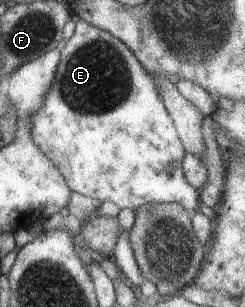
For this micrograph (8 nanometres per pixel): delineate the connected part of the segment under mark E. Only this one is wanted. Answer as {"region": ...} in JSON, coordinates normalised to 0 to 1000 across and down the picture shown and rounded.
{"region":[[[310,62],[310,78],[298,117],[273,130],[265,156],[245,169],[224,261],[216,261],[200,300],[184,306],[176,339],[159,345],[151,365],[127,365],[127,378],[118,378],[127,384],[127,397],[118,397],[118,410],[127,410],[127,456],[224,534],[233,554],[249,557],[294,625],[404,651],[412,661],[433,655],[457,658],[494,681],[559,681],[608,661],[718,661],[739,664],[771,691],[808,691],[820,671],[812,619],[763,596],[743,547],[743,531],[763,498],[751,492],[747,469],[714,423],[706,391],[698,391],[698,378],[682,365],[657,313],[649,313],[633,261],[592,231],[543,169],[494,130],[457,117],[445,104],[363,81],[339,65]]]}

